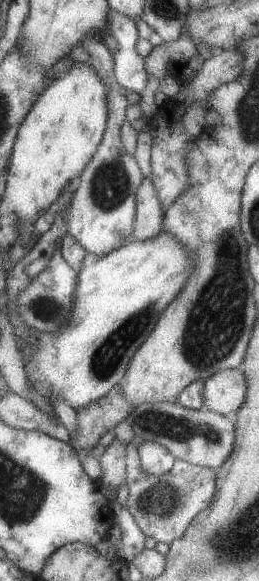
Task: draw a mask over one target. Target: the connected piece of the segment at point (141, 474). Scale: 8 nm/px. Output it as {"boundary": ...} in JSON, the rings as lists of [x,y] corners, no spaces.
{"boundary":[[[133,441],[127,445],[127,455],[126,482],[129,496],[126,509],[147,538],[170,545],[175,539],[180,539],[194,517],[212,503],[218,471],[177,459],[170,471],[155,476],[144,471],[139,458],[138,443]]]}

